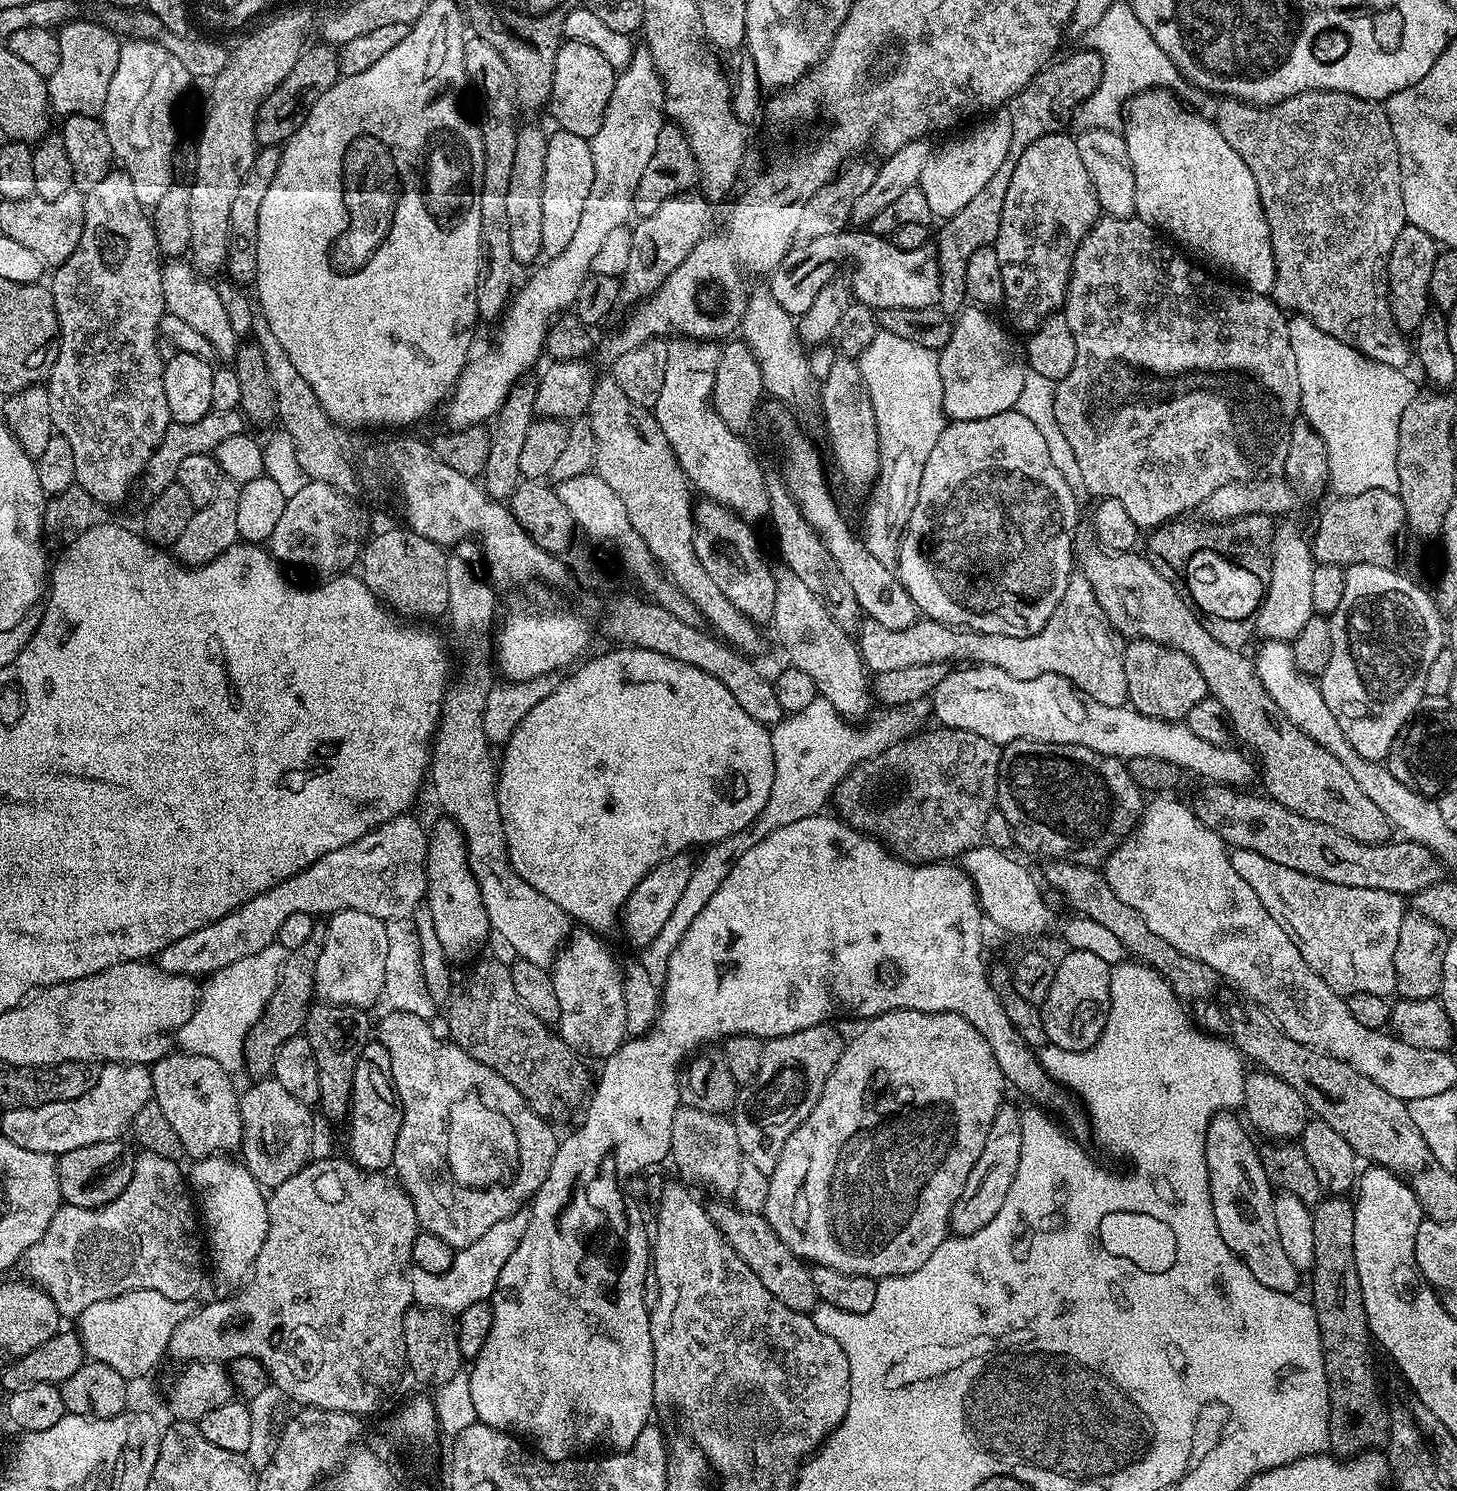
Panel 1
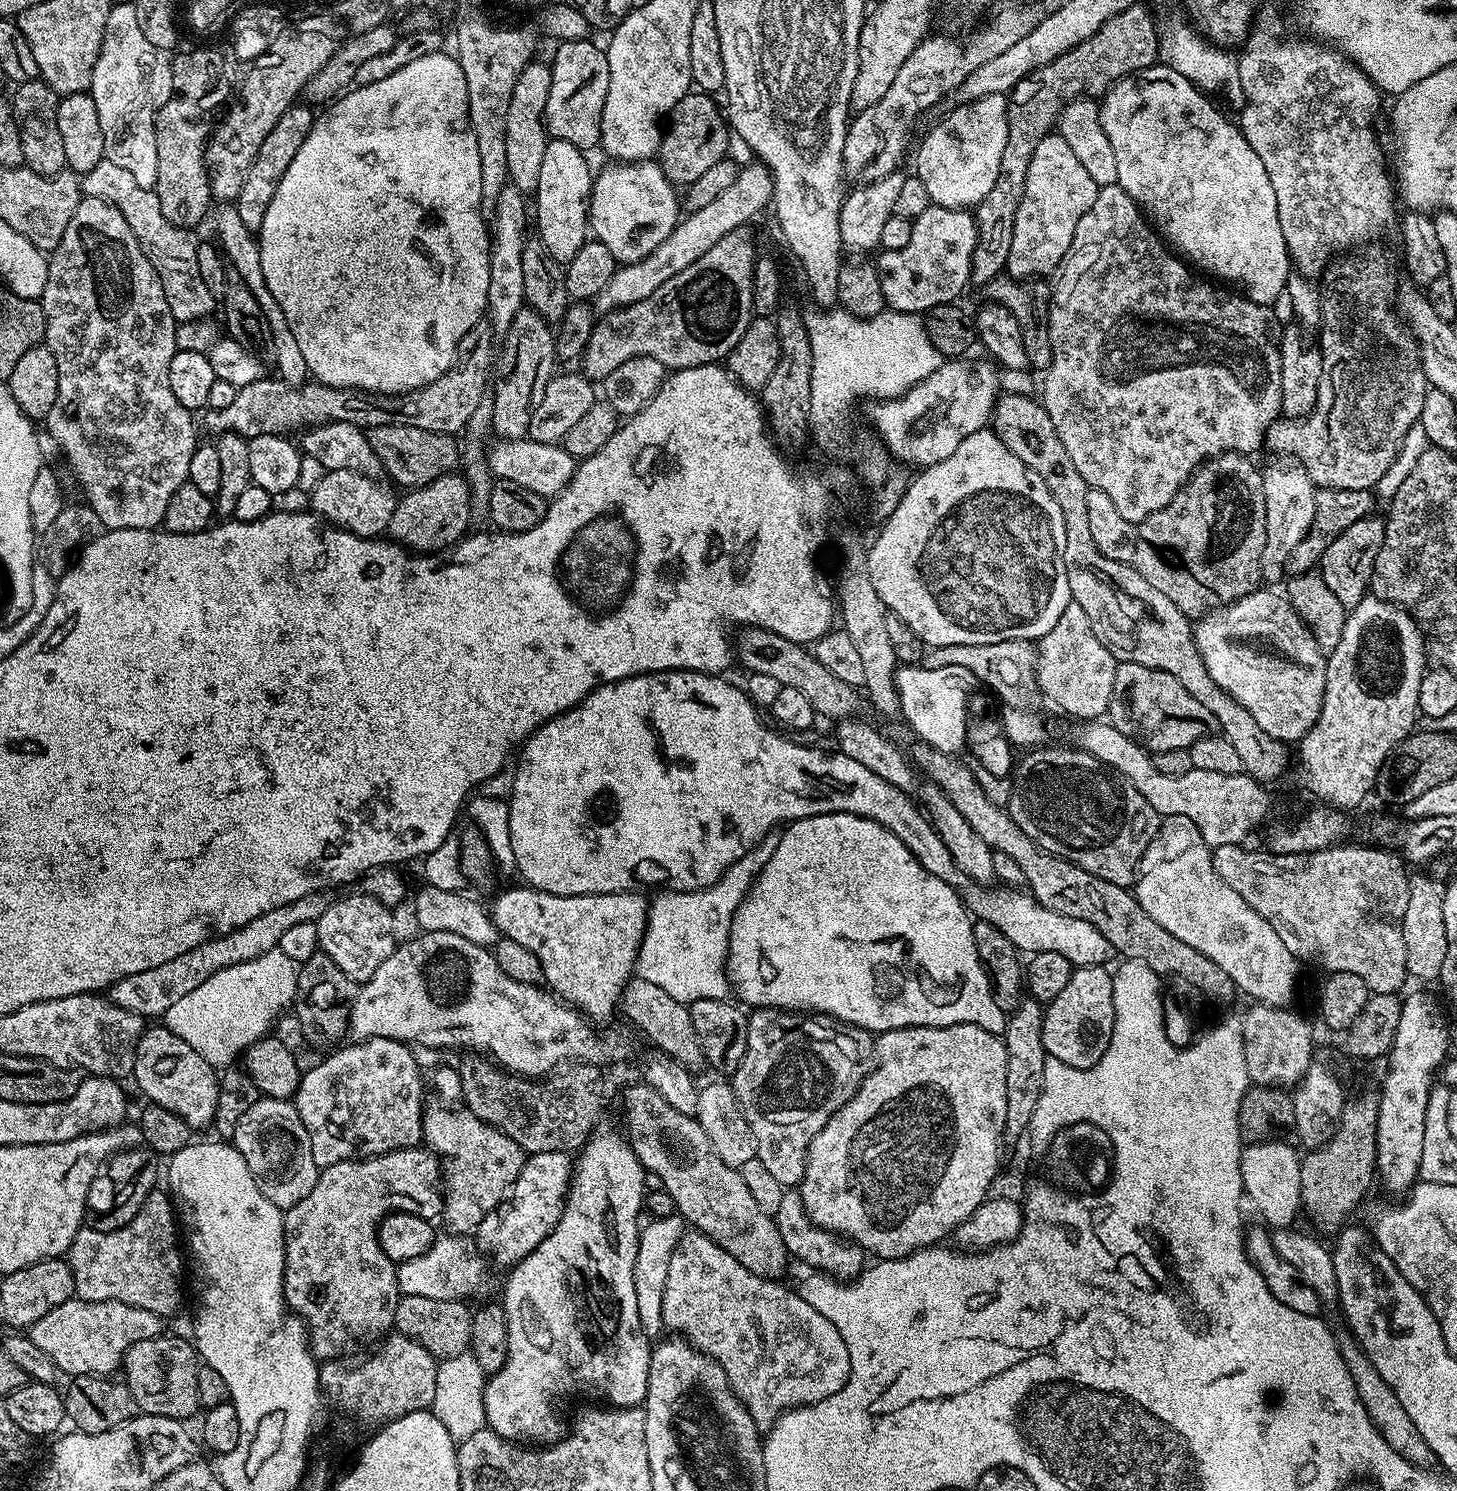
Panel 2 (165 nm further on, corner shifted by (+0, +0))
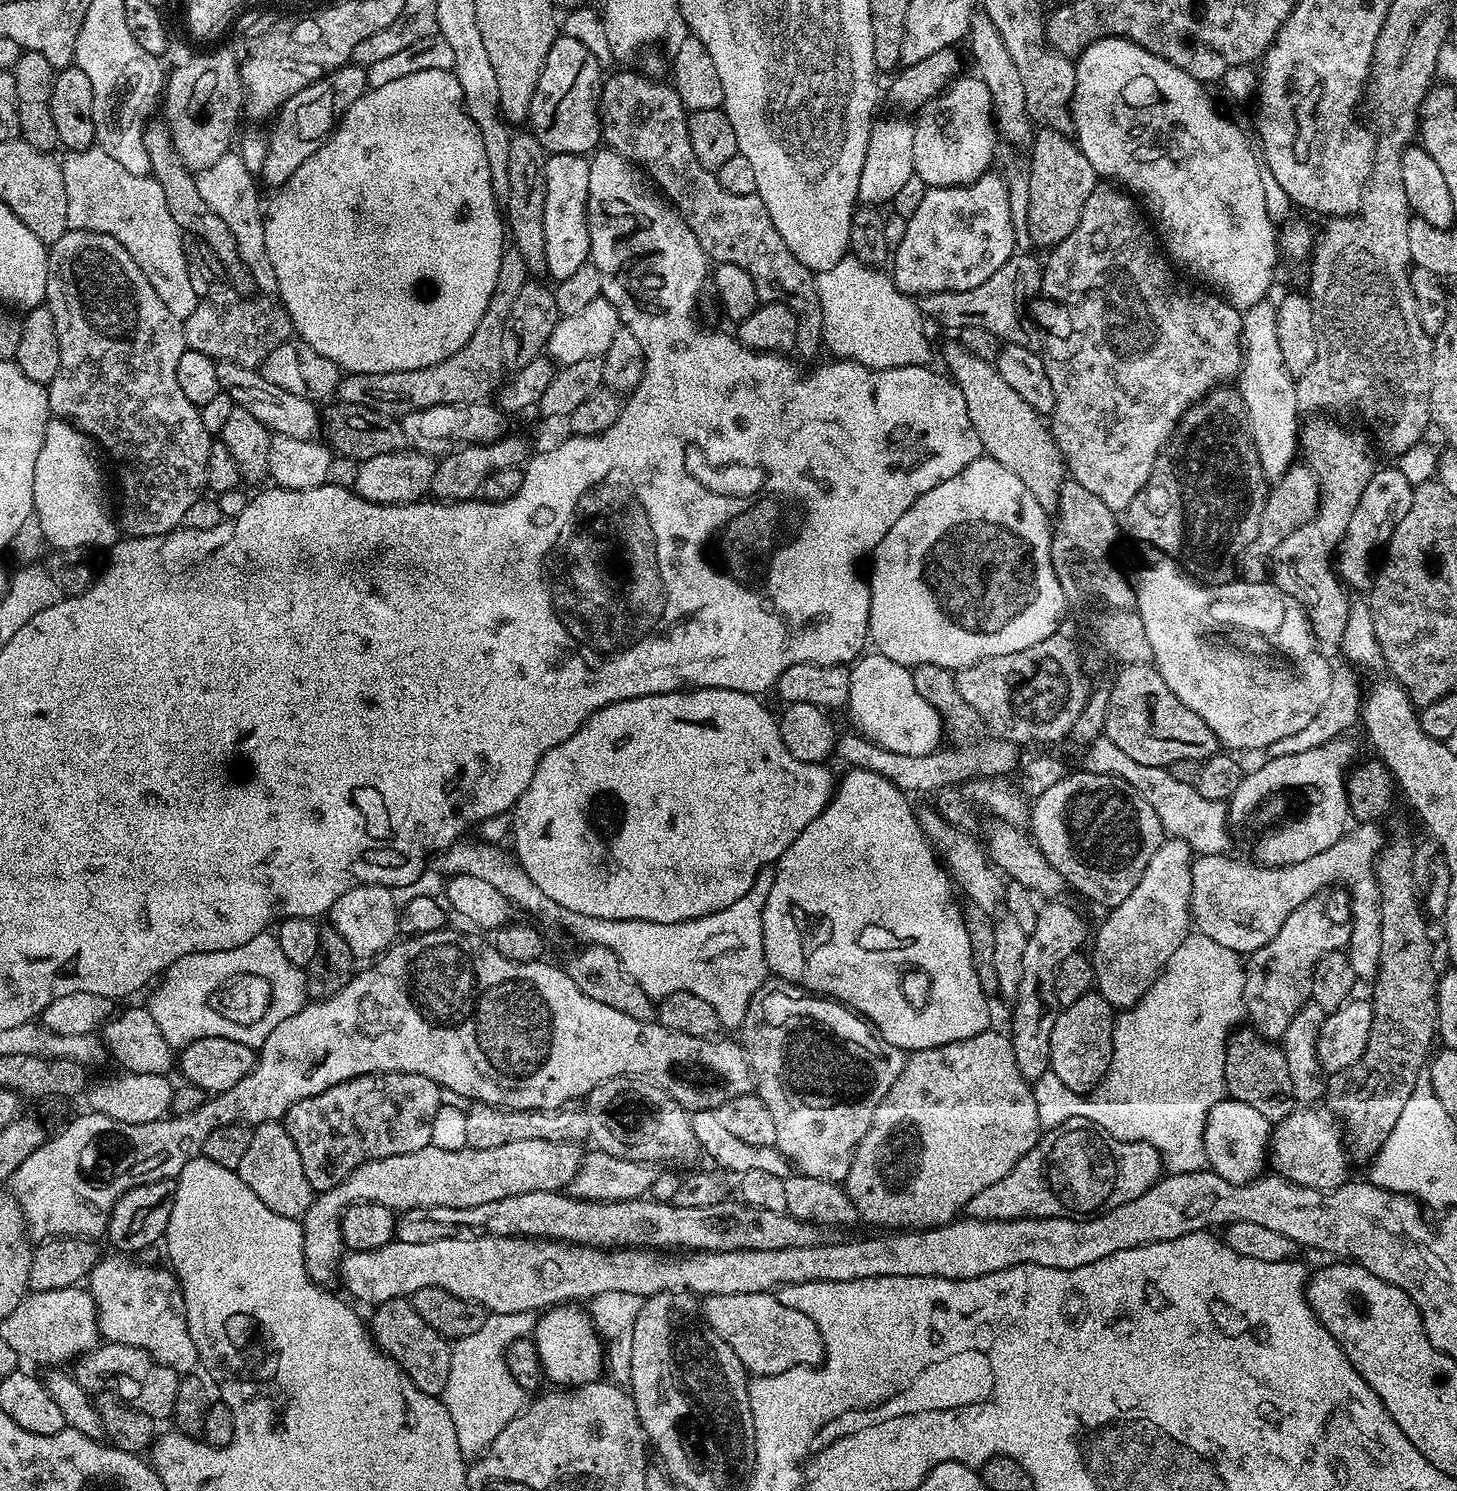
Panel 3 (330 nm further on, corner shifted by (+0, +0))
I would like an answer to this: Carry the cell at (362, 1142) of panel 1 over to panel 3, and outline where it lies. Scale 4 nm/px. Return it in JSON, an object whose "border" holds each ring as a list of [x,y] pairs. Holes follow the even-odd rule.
{"border":[[[374,1072],[371,1076],[359,1076],[346,1082],[338,1082],[338,1086],[330,1086],[330,1090],[322,1090],[322,1094],[314,1094],[314,1098],[302,1098],[302,1102],[294,1102],[290,1110],[284,1115],[283,1125],[290,1134],[294,1146],[298,1148],[298,1158],[302,1160],[302,1170],[306,1173],[306,1182],[310,1182],[313,1193],[319,1194],[338,1186],[358,1166],[362,1166],[371,1160],[378,1158],[390,1158],[394,1154],[410,1154],[414,1150],[422,1150],[432,1142],[432,1131],[434,1130],[434,1114],[438,1114],[442,1103],[442,1089],[430,1078],[422,1074],[410,1074],[409,1072]]]}

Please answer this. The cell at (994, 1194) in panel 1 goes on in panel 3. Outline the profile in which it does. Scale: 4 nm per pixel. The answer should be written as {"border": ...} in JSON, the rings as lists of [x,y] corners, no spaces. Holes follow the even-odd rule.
{"border":[[[1052,898],[1039,905],[1034,930],[1028,933],[1026,951],[1022,954],[1022,978],[1018,981],[1018,990],[1011,1001],[1013,1004],[1010,1039],[1014,1046],[1014,1062],[1018,1062],[1022,1078],[1029,1082],[1042,1078],[1042,1074],[1046,1074],[1052,1067],[1050,1030],[1054,1030],[1058,1011],[1054,994],[1058,962],[1062,962],[1062,958],[1070,954],[1081,951],[1090,936],[1090,928],[1088,932],[1088,924],[1084,921],[1083,914],[1078,909],[1063,904],[1062,901],[1060,898]]]}

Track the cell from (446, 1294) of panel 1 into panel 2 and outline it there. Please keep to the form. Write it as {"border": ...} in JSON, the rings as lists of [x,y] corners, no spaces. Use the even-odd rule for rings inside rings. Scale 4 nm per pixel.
{"border":[[[567,1152],[531,1153],[518,1178],[508,1189],[507,1199],[512,1200],[512,1204],[501,1202],[493,1212],[486,1214],[486,1218],[482,1218],[474,1233],[475,1247],[487,1254],[493,1265],[511,1266],[531,1254],[540,1245],[542,1238],[546,1238],[554,1226],[558,1226],[558,1218],[568,1198],[568,1185],[572,1183],[573,1171],[574,1160]]]}

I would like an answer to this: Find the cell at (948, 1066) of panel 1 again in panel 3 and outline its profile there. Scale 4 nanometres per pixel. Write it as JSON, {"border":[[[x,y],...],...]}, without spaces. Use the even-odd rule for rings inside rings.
{"border":[[[989,1030],[982,1034],[974,1034],[974,1038],[966,1038],[958,1042],[943,1044],[937,1048],[927,1048],[921,1052],[911,1053],[905,1059],[902,1074],[898,1074],[898,1082],[890,1086],[886,1098],[874,1110],[874,1118],[870,1122],[870,1130],[862,1138],[862,1142],[852,1153],[848,1177],[842,1181],[842,1187],[854,1202],[856,1215],[861,1221],[868,1224],[877,1224],[880,1230],[923,1230],[925,1228],[939,1228],[941,1224],[950,1224],[963,1213],[966,1202],[974,1198],[974,1194],[986,1190],[986,1186],[994,1186],[998,1178],[1006,1178],[1010,1170],[1034,1146],[1040,1141],[1042,1129],[1038,1118],[1038,1106],[1034,1102],[1032,1084],[1022,1078],[1018,1070],[1018,1062],[1014,1062],[1014,1046],[1007,1035],[1004,1036],[995,1030]]]}

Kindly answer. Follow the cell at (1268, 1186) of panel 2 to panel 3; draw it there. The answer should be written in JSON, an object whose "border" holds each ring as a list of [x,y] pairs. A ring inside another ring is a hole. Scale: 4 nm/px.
{"border":[[[1225,1098],[1208,1111],[1204,1127],[1207,1167],[1226,1178],[1226,1182],[1249,1184],[1251,1180],[1259,1180],[1265,1171],[1264,1159],[1268,1156],[1268,1144],[1270,1145],[1270,1122],[1262,1118],[1254,1106]]]}

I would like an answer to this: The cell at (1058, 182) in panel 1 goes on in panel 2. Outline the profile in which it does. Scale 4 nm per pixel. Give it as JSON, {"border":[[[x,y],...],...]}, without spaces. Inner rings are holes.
{"border":[[[1058,134],[1042,138],[1034,150],[1034,158],[1030,158],[1030,170],[1026,170],[1026,190],[1022,190],[1022,202],[1018,202],[1018,214],[1014,214],[1014,238],[1010,241],[1007,275],[1016,280],[1051,277],[1062,262],[1066,250],[1070,250],[1070,242],[1074,242],[1074,230],[1078,230],[1082,214],[1094,206],[1097,187],[1066,138]]]}

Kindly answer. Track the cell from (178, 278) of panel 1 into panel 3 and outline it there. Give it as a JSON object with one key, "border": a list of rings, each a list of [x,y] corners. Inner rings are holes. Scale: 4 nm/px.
{"border":[[[99,146],[81,152],[68,152],[60,160],[62,182],[66,185],[66,218],[69,229],[90,230],[110,234],[126,246],[130,258],[138,262],[138,270],[146,274],[146,282],[154,286],[154,294],[162,298],[166,310],[183,322],[198,306],[201,293],[194,290],[190,270],[186,266],[184,242],[186,233],[174,222],[166,207],[166,194],[152,175],[130,174]]]}

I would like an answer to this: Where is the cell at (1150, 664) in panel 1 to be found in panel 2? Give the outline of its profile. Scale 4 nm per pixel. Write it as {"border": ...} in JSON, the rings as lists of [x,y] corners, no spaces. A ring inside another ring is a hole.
{"border":[[[1129,660],[1117,663],[1112,701],[1107,719],[1126,738],[1141,744],[1149,753],[1187,748],[1202,738],[1213,735],[1218,725],[1214,714],[1178,682],[1174,674],[1166,674],[1150,666],[1138,666]]]}

